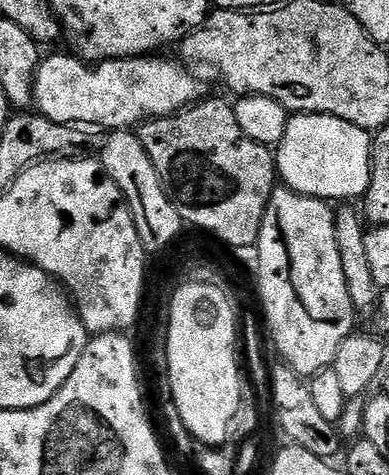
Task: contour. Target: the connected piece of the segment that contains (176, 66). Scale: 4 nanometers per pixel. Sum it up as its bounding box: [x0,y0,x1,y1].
[34,54,203,129]

